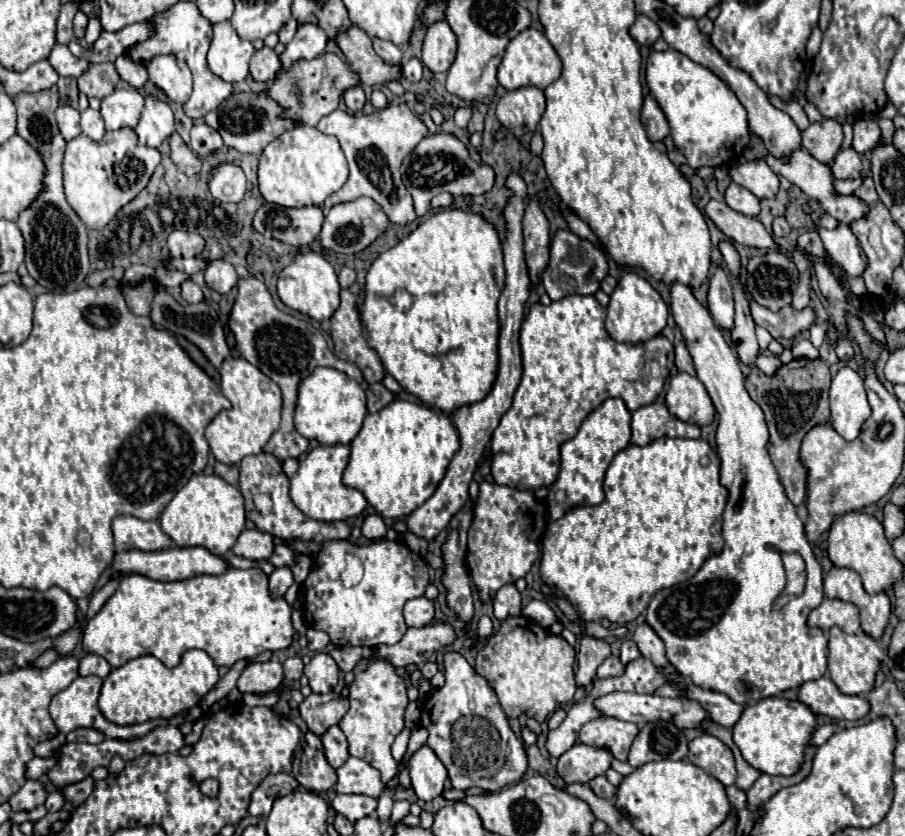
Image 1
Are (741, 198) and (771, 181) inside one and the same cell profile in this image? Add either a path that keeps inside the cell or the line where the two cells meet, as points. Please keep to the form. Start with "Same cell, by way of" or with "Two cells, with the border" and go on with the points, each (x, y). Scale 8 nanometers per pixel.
Two cells, with the border (731, 182), (745, 187), (761, 200)

